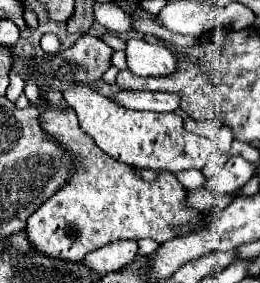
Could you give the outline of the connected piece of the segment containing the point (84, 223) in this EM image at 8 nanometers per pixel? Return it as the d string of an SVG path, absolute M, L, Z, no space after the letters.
M40 108L40 122L42 128L54 136L58 144L62 144L66 150L72 152L76 158L76 170L70 182L58 190L50 200L46 200L30 218L26 224L26 240L30 240L30 246L36 252L42 252L44 256L58 258L58 260L70 260L70 262L80 262L88 252L112 242L112 240L140 240L140 238L152 238L158 244L164 244L166 240L174 238L174 226L180 224L190 224L198 218L198 212L192 208L184 206L186 200L186 190L182 184L176 180L174 174L170 172L160 172L158 180L154 182L144 182L140 176L134 174L132 166L120 164L112 160L110 156L102 154L94 140L84 134L78 126L76 112L68 108L66 112L54 110L54 108Z

